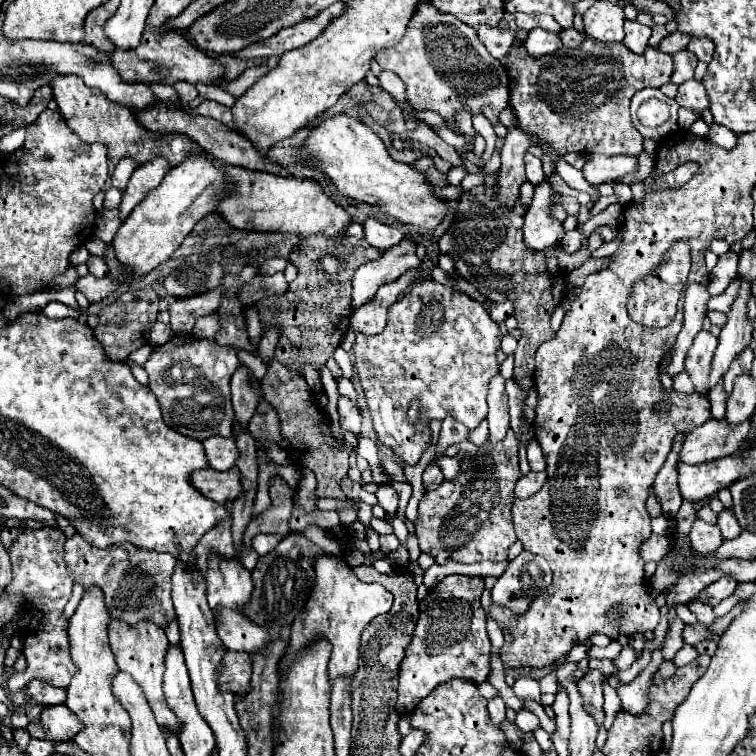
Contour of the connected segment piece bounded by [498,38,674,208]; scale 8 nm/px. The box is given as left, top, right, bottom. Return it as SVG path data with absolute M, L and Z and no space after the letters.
M586 38L582 46L578 48L560 48L552 54L532 58L526 52L526 46L520 42L520 46L512 46L506 56L506 70L510 80L514 84L510 86L510 108L516 118L516 126L508 130L508 136L504 138L504 146L500 150L502 168L498 172L498 202L504 206L512 206L522 182L526 182L524 176L524 154L530 146L540 146L540 140L546 140L548 146L556 152L556 156L564 156L568 152L576 154L642 154L644 152L644 136L632 126L630 120L630 98L646 88L654 86L660 88L666 82L672 80L674 72L674 60L670 54L664 54L660 48L648 46L642 54L634 54L628 50L622 42L604 44L594 38Z

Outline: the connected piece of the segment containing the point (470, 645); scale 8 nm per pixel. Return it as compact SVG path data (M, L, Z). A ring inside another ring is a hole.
M446 576L438 586L430 588L428 596L422 602L420 618L412 634L412 644L400 664L398 680L398 700L396 710L400 714L410 714L416 704L426 698L438 684L444 684L452 678L462 678L470 682L484 682L490 672L490 640L486 632L486 614L480 606L480 594L484 590L484 580L478 576Z

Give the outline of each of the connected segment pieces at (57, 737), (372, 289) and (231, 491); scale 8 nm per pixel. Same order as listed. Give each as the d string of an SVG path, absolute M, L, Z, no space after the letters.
M64 704L46 706L46 710L40 714L40 720L26 726L32 738L50 742L70 742L82 728L82 720L78 720L78 716L72 714L72 710Z
M404 238L398 246L388 248L378 260L362 264L352 278L352 310L358 310L376 296L376 290L396 280L408 268L418 268L420 258L416 256L416 244L412 238Z
M212 468L192 472L192 484L214 502L226 504L228 500L236 500L244 494L242 478L238 468L230 468L228 472L216 472Z

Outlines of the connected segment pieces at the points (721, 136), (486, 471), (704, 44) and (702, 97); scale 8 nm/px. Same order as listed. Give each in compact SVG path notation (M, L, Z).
M710 124L710 132L708 132L708 140L716 142L722 148L734 148L736 146L736 134L720 124Z
M508 430L508 436L504 442L496 444L488 456L480 456L480 460L468 460L468 454L464 456L460 464L460 474L454 480L444 480L434 492L426 492L418 506L418 520L416 520L416 536L420 542L420 550L428 552L436 564L444 564L448 558L446 554L466 554L466 560L492 560L502 562L508 558L508 546L516 542L514 524L510 518L510 506L514 500L514 484L522 476L518 468L518 440L512 430Z
M702 36L702 38L692 38L690 44L688 44L688 50L694 52L698 56L698 60L702 62L710 62L712 56L714 56L714 46L712 46L712 40Z
M696 78L686 80L684 84L678 86L678 94L676 94L676 102L688 110L694 112L702 112L704 108L708 108L708 98L706 98L706 90L704 84Z

